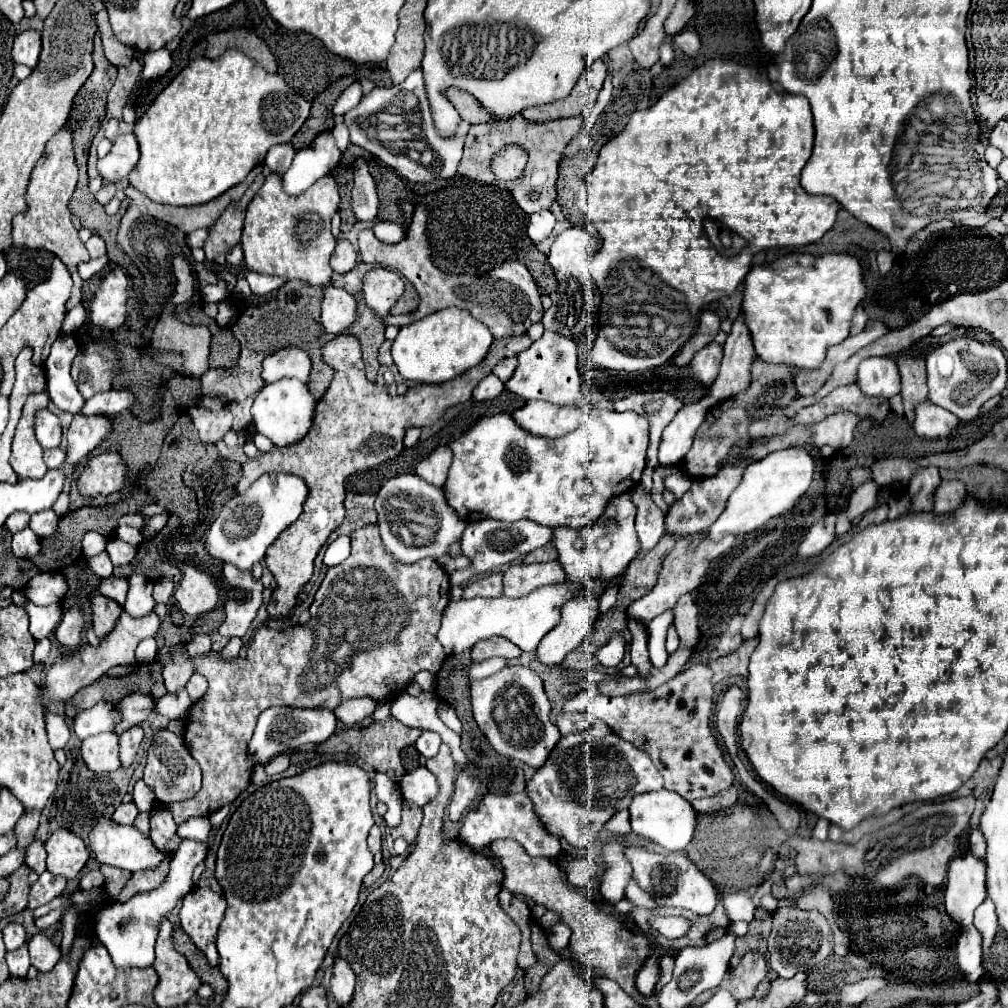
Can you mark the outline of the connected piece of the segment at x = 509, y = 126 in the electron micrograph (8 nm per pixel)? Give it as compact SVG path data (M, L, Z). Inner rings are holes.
M515 114L513 118L509 118L509 122L495 122L495 124L491 122L491 124L471 126L471 130L465 136L465 150L463 150L465 154L457 166L457 176L507 188L513 194L517 206L527 216L541 212L541 210L551 210L553 202L557 200L555 180L557 180L559 160L561 160L563 150L569 144L569 140L581 128L583 128L583 114L579 114L575 118L553 120L553 122L525 122L525 118L521 114ZM503 144L523 144L529 150L529 164L525 166L523 174L513 182L497 182L495 178L491 178L491 172L489 172L489 156L493 152L497 152Z

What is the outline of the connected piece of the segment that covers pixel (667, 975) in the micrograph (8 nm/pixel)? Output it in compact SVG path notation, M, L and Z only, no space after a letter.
M661 956L661 978L657 982L657 990L671 980L671 964L673 962L675 962L673 956Z

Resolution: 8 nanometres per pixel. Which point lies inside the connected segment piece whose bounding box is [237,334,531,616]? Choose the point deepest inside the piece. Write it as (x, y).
(357, 425)

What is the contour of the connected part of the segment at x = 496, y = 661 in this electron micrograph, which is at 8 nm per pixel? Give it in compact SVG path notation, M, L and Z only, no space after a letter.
M487 658L487 660L481 660L481 662L473 662L471 668L469 668L469 678L471 680L487 678L487 676L499 672L505 664L507 664L505 658Z

